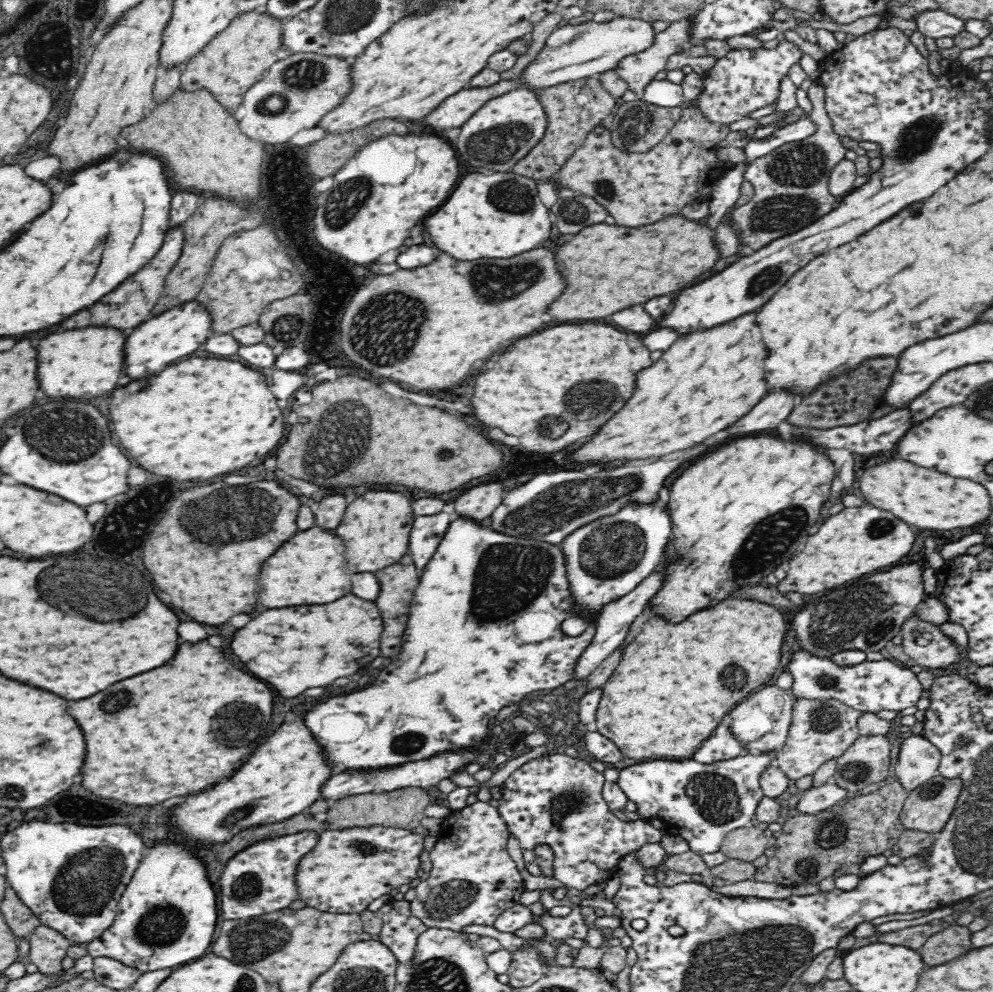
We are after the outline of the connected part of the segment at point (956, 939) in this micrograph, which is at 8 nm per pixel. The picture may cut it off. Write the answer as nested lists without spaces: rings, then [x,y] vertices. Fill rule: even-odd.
[[[950,926],[942,931],[933,934],[926,944],[920,948],[920,954],[924,958],[926,964],[930,966],[938,966],[942,962],[948,962],[952,958],[958,958],[962,954],[966,954],[968,950],[972,950],[972,942],[970,942],[972,932],[967,926]]]

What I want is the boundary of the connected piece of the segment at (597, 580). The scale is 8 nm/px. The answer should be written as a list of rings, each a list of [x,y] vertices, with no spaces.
[[[659,498],[652,502],[630,500],[618,512],[601,516],[574,530],[574,533],[558,544],[562,551],[562,557],[566,559],[568,589],[572,593],[572,605],[574,605],[572,615],[578,615],[580,619],[586,621],[586,624],[594,623],[594,626],[597,626],[599,614],[606,605],[631,593],[661,565],[665,552],[674,538],[673,530],[669,506]]]

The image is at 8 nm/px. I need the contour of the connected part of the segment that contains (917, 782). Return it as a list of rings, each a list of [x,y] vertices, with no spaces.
[[[922,734],[910,735],[902,740],[892,774],[904,790],[910,792],[938,776],[940,760],[941,752]]]

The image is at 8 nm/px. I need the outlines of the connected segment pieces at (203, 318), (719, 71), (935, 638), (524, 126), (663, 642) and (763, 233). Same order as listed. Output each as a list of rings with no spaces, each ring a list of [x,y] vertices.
[[[196,300],[184,302],[180,306],[174,306],[166,310],[160,316],[154,316],[152,320],[140,324],[126,340],[126,372],[132,378],[146,378],[150,374],[158,374],[164,370],[164,366],[170,366],[178,362],[180,358],[186,358],[188,354],[196,352],[210,334],[212,328],[212,316],[210,312],[200,306]]]
[[[782,41],[774,50],[764,47],[755,50],[731,50],[716,59],[715,65],[704,73],[703,89],[696,98],[696,107],[714,125],[728,127],[748,114],[772,104],[780,90],[780,82],[790,68],[803,57],[801,48],[790,41]]]
[[[912,616],[903,624],[901,646],[918,666],[946,668],[958,662],[958,648],[940,630],[938,625],[920,621]]]
[[[518,89],[489,100],[463,125],[456,142],[458,156],[474,168],[490,173],[504,172],[522,160],[544,136],[547,114],[534,90]]]
[[[726,598],[678,624],[660,616],[650,618],[642,626],[642,634],[626,646],[620,666],[604,684],[595,718],[597,731],[615,742],[628,758],[646,758],[646,761],[691,758],[700,742],[717,728],[718,714],[724,718],[736,704],[747,699],[750,692],[756,692],[756,688],[764,687],[772,680],[780,666],[784,634],[786,622],[780,610],[762,602],[736,598]]]
[[[813,82],[807,89],[812,110],[809,119],[816,123],[817,131],[804,140],[783,144],[762,158],[752,161],[746,168],[744,178],[754,189],[752,200],[736,207],[731,218],[740,234],[741,244],[753,252],[764,248],[776,238],[794,234],[816,222],[822,215],[834,210],[837,205],[830,195],[828,182],[831,170],[844,160],[846,148],[840,143],[840,135],[832,128],[832,121],[826,112],[824,89]]]

